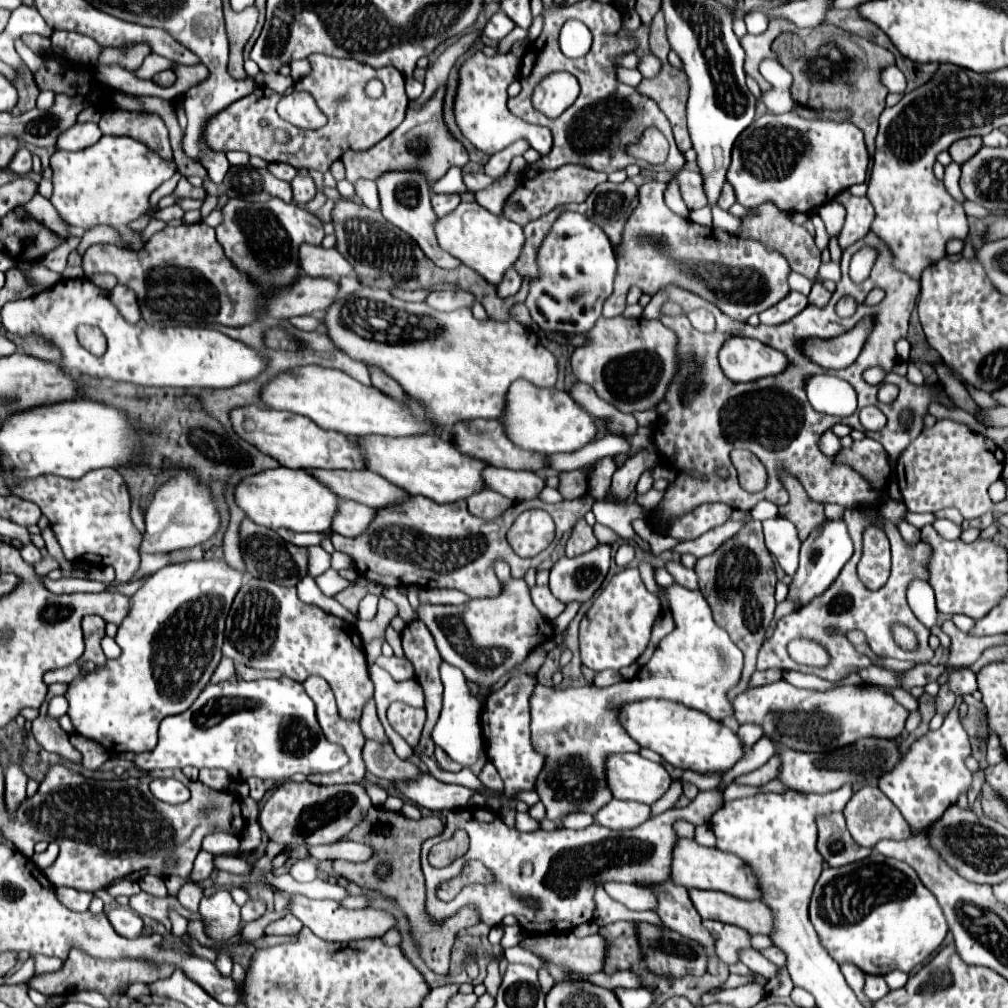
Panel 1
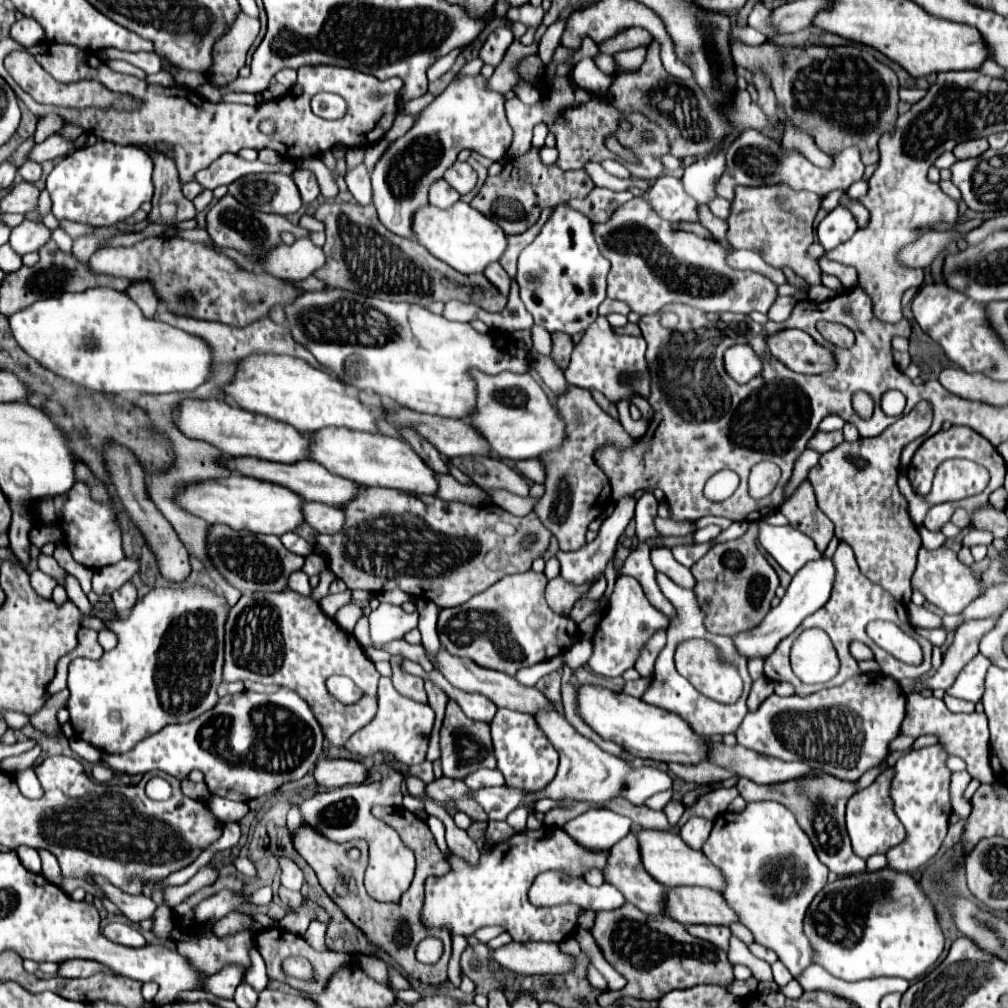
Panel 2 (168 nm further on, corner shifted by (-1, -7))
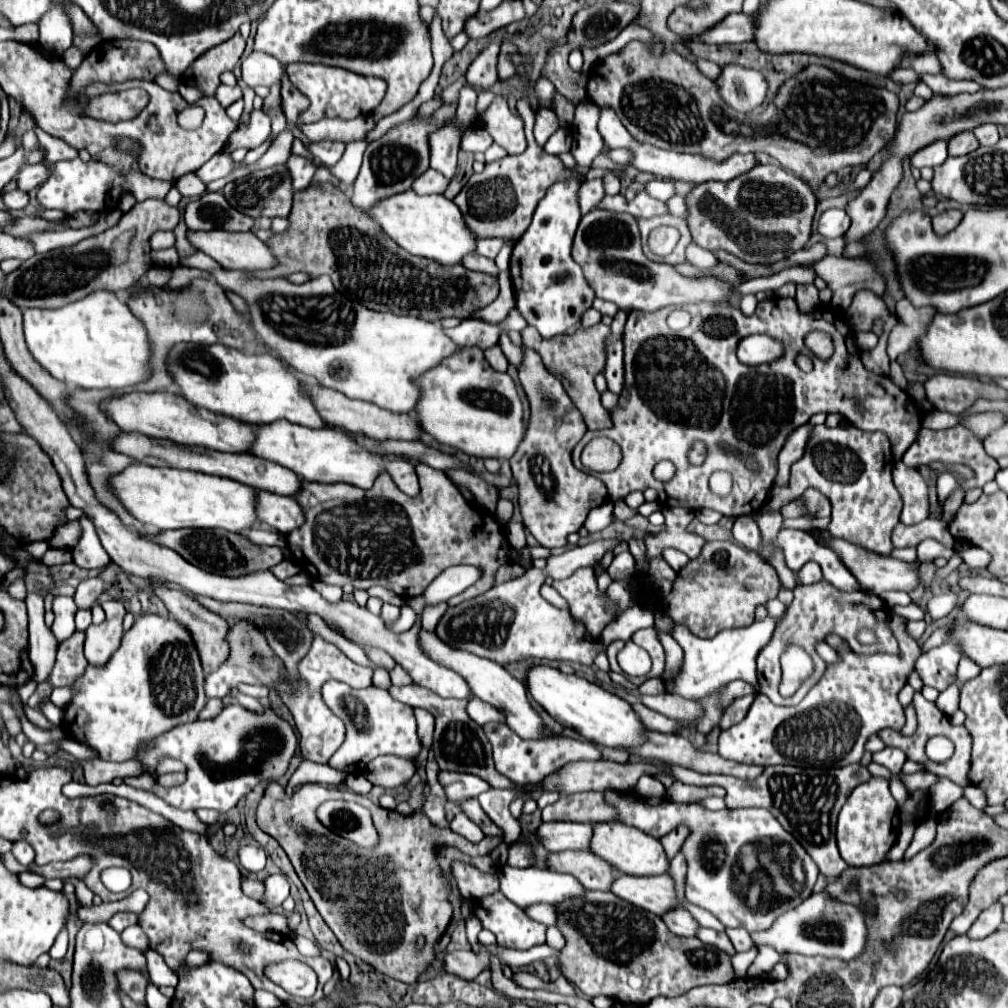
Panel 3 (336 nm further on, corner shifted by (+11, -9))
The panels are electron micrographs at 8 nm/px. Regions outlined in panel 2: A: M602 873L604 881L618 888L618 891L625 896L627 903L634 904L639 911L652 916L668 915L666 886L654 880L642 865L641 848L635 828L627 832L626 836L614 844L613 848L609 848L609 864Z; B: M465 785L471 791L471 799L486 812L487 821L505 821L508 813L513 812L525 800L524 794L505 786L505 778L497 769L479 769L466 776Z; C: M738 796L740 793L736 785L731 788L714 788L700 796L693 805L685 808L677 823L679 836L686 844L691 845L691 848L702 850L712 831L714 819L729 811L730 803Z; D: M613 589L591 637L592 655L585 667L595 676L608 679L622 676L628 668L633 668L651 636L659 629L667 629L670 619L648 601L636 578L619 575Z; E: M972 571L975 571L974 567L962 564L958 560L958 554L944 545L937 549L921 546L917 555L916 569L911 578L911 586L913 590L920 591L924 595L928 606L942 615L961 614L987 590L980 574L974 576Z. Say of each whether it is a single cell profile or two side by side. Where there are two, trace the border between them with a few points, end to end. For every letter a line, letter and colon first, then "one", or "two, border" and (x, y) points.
A: one
B: two, border (504, 785), (479, 787), (471, 791)
C: two, border (713, 820), (705, 816), (692, 815), (677, 829)
D: one
E: one

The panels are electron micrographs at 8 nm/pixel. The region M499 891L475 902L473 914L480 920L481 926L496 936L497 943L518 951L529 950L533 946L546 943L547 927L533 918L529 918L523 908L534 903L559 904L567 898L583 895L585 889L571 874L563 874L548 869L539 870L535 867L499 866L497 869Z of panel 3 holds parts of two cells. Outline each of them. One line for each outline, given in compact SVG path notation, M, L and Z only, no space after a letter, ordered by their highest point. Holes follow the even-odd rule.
M508 865L499 866L497 869L499 879L499 892L506 896L507 900L513 902L515 906L523 909L534 903L559 904L567 898L579 897L583 895L585 889L578 883L571 874L563 874L548 869L539 870L535 867L515 867Z
M497 891L494 895L481 898L475 902L475 905L473 914L480 920L481 926L484 929L490 930L496 936L496 941L500 946L525 951L533 946L546 943L547 927L535 921L533 918L529 918L523 909L520 909L513 902L507 900L506 896L502 895L502 892Z

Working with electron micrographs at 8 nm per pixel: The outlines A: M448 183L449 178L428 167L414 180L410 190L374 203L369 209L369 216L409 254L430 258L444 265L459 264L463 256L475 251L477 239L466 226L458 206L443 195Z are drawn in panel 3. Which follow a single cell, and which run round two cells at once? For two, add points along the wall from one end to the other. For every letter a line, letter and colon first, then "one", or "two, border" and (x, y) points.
A: two, border (411, 189), (419, 194), (440, 193), (442, 195)

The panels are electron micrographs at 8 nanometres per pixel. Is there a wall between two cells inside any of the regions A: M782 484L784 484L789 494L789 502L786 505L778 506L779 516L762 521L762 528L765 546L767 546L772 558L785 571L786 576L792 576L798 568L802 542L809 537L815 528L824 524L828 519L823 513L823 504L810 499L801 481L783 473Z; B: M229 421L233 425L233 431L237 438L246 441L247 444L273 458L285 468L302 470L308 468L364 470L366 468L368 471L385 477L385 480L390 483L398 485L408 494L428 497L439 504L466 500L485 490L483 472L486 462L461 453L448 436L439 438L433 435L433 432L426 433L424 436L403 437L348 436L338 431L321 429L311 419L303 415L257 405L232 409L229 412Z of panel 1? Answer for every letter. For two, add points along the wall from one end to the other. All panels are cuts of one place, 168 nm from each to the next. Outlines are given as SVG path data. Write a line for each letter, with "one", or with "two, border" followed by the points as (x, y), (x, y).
A: two, border (779, 516), (784, 516), (797, 529), (797, 535), (801, 542)
B: two, border (350, 436), (358, 446), (366, 467)

